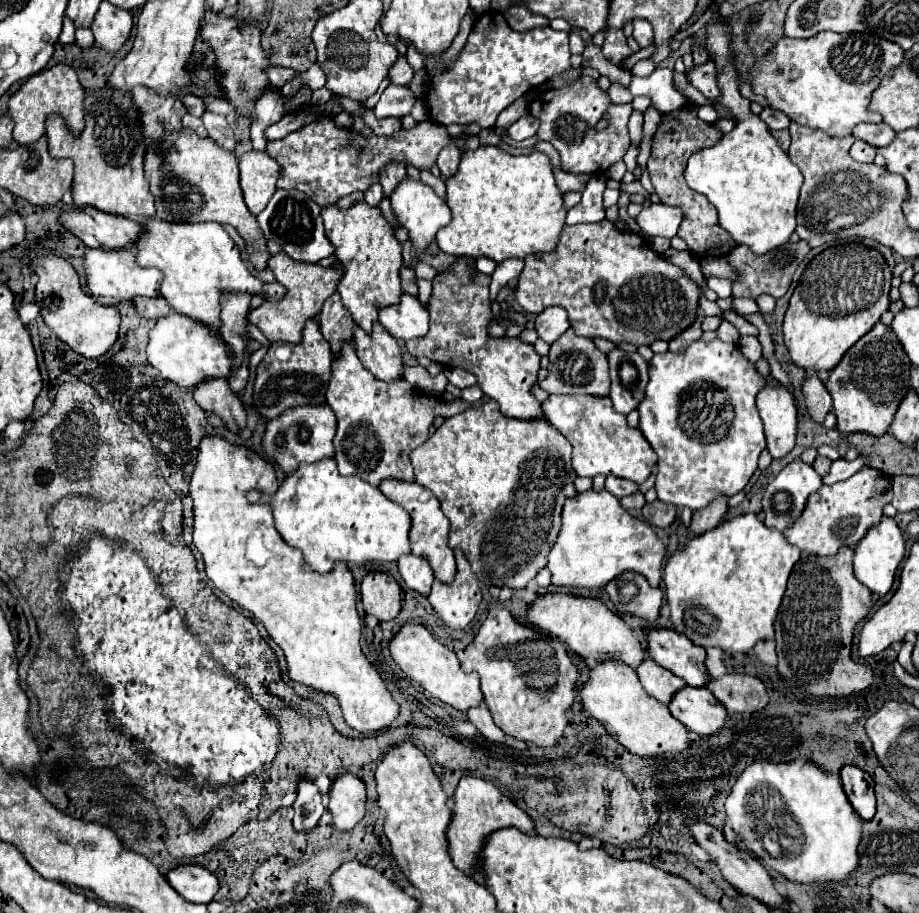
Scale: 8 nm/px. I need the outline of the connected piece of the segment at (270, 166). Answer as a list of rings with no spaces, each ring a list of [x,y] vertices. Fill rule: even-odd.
[[[248,151],[240,157],[240,185],[252,215],[258,215],[266,207],[276,189],[278,173],[280,165],[264,151]]]

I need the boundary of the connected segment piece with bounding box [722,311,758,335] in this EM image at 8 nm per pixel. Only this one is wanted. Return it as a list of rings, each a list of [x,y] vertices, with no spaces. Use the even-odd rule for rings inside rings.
[[[724,311],[722,319],[728,321],[728,323],[732,323],[740,331],[740,335],[758,335],[758,329],[746,317],[742,317],[742,315],[734,313],[734,311]]]

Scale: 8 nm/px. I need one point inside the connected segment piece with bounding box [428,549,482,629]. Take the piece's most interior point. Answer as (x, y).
(457, 602)

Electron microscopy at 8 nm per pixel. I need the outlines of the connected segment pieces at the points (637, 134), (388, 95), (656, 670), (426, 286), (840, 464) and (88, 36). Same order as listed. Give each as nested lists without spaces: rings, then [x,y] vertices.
[[[632,111],[632,115],[630,115],[630,123],[628,123],[628,131],[630,131],[630,139],[632,139],[632,143],[640,145],[640,139],[642,139],[640,111]]]
[[[388,85],[380,97],[380,101],[374,107],[374,115],[378,119],[384,117],[406,117],[416,105],[416,95],[410,91],[410,87],[398,87]]]
[[[644,659],[638,669],[636,669],[640,683],[644,685],[644,689],[648,691],[648,695],[652,695],[654,699],[662,701],[664,705],[668,703],[668,699],[672,697],[672,691],[678,691],[682,685],[686,685],[680,677],[672,675],[668,669],[660,667],[658,663],[654,663],[652,659]]]
[[[417,279],[416,283],[419,291],[418,299],[425,307],[427,307],[432,293],[432,283],[426,279]]]
[[[858,455],[854,461],[848,461],[848,459],[836,459],[834,463],[832,463],[832,469],[830,469],[830,473],[824,477],[824,483],[828,483],[828,485],[832,485],[832,483],[836,483],[836,481],[842,481],[842,479],[848,479],[852,473],[856,473],[856,471],[860,471],[862,467],[866,467],[870,463],[870,457],[868,455]]]
[[[82,27],[82,29],[76,29],[76,43],[80,47],[90,47],[94,43],[94,37],[92,37],[92,29],[90,27]]]

